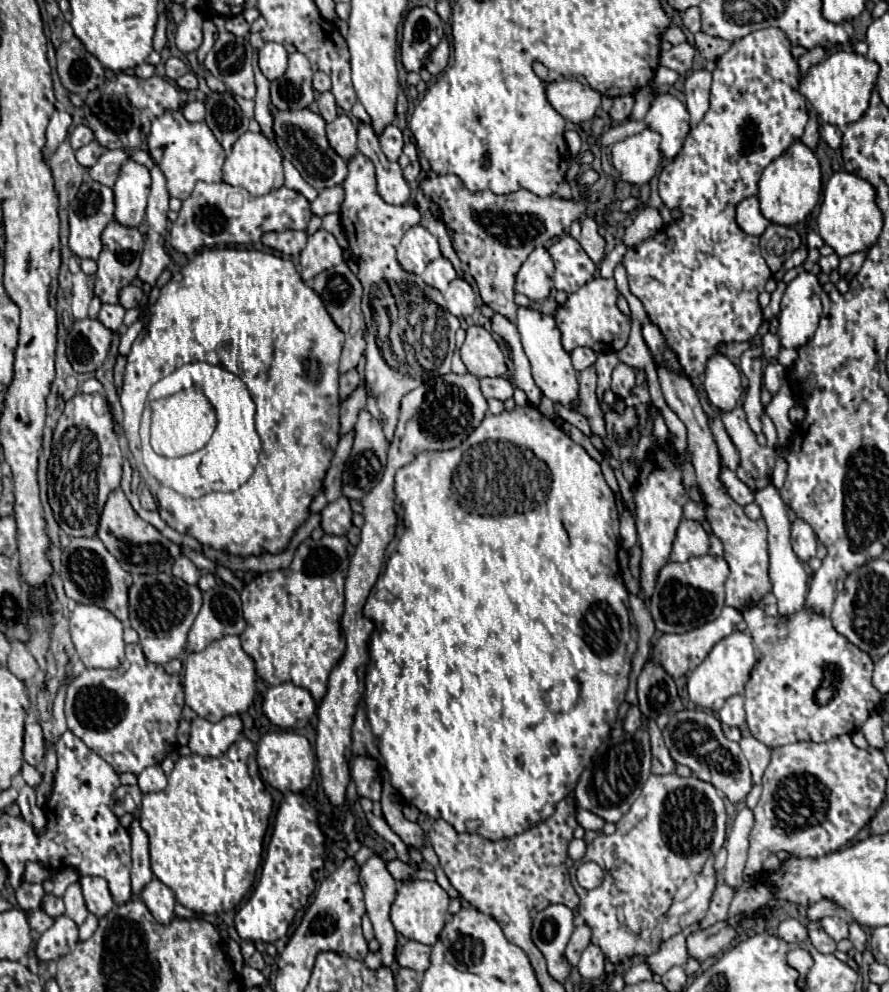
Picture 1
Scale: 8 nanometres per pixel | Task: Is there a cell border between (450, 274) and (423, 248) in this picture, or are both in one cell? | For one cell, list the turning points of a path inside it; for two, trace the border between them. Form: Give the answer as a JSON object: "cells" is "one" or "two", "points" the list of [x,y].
{"cells":"two","points":[[419,277],[425,272],[427,265],[431,261],[434,261],[435,259],[438,259],[442,256]]}

